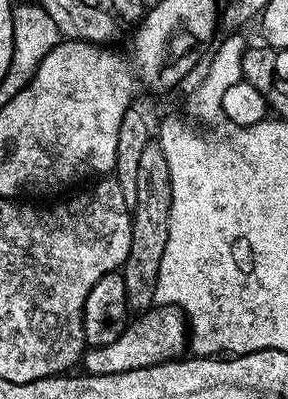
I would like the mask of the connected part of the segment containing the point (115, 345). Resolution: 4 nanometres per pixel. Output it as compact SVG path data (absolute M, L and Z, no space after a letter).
M158 305L140 316L134 317L125 327L123 336L111 344L91 346L83 355L84 373L95 376L111 376L119 372L131 372L154 366L160 362L172 362L187 350L187 319L177 306Z

